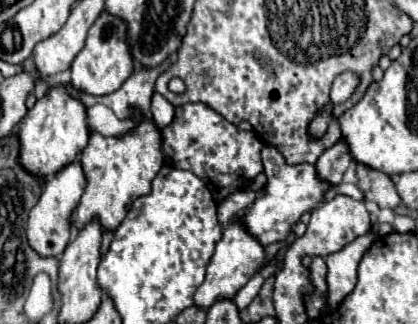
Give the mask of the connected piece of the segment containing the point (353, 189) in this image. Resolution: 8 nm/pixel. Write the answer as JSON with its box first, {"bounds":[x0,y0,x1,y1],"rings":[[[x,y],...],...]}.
{"bounds":[336,182,364,200],"rings":[[[342,182],[342,184],[336,188],[336,192],[338,192],[338,194],[346,194],[346,196],[350,196],[350,198],[354,198],[354,200],[364,200],[364,194],[362,194],[362,190],[360,190],[356,184],[346,184],[346,182]]]}

